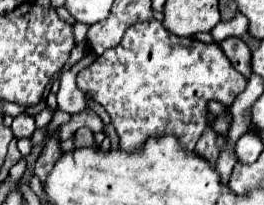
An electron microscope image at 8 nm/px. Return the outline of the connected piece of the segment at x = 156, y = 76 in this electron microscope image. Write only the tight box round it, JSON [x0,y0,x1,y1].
[76,19,246,151]

